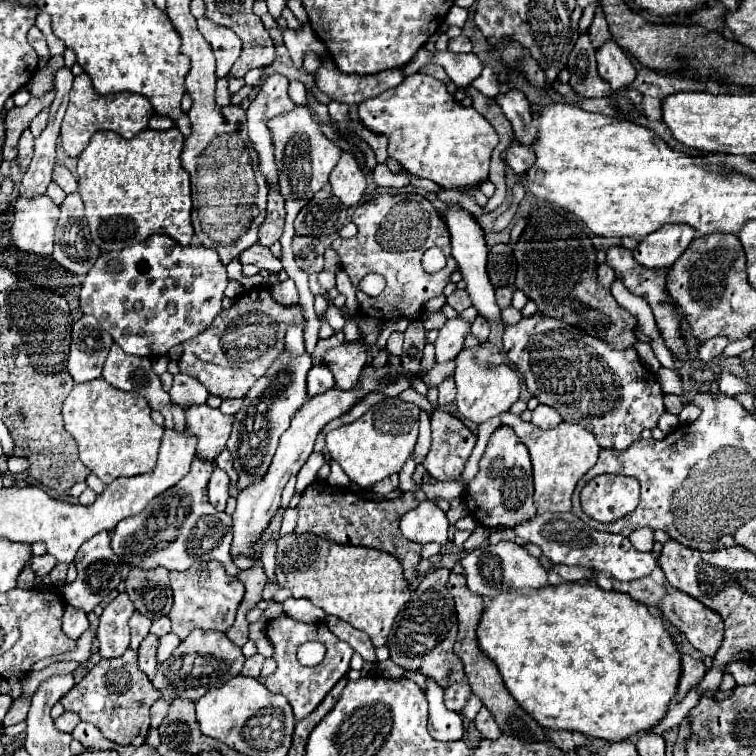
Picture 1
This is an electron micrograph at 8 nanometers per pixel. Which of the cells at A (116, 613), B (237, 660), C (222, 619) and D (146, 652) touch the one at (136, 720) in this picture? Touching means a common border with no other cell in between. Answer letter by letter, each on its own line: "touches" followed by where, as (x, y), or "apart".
A: touches (118, 656)
B: touches (155, 687)
C: apart
D: touches (139, 667)

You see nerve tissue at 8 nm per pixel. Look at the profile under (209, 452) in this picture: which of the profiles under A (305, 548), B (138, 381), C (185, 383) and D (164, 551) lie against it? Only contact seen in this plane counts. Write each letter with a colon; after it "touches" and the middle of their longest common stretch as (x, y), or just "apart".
A: apart
B: touches (185, 419)
C: touches (195, 404)
D: touches (204, 460)

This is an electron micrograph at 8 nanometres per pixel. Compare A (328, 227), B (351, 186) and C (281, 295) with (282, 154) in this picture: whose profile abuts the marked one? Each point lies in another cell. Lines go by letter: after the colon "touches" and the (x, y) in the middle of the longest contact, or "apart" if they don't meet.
A: touches (304, 206)
B: touches (333, 167)
C: touches (294, 284)

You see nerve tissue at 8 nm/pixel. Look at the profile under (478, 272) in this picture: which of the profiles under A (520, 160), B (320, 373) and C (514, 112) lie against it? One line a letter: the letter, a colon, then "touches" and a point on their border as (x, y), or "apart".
A: apart
B: apart
C: apart

